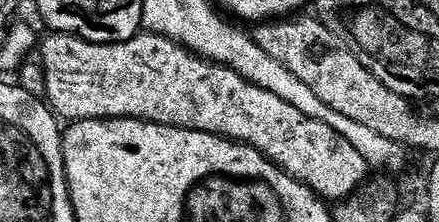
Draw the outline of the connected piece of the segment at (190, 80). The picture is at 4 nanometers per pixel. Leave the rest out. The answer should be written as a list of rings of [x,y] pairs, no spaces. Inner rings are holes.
[[[53,32],[49,36],[41,42],[43,82],[47,85],[45,98],[60,119],[84,122],[86,118],[139,118],[142,122],[217,134],[260,150],[287,175],[296,178],[302,186],[308,186],[324,200],[348,198],[369,177],[365,156],[361,156],[361,152],[357,152],[345,136],[321,124],[321,120],[305,116],[305,112],[297,112],[297,108],[293,108],[293,104],[285,104],[281,96],[273,96],[273,92],[265,92],[265,88],[252,86],[229,67],[208,62],[165,36],[140,32],[124,42],[109,44],[86,42],[76,34]]]

